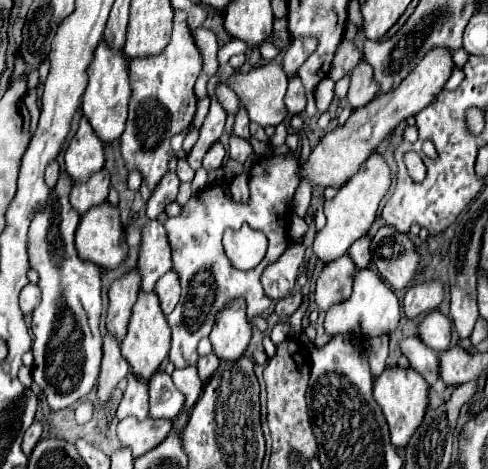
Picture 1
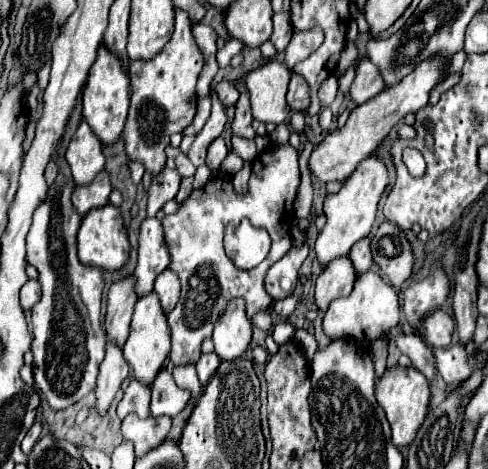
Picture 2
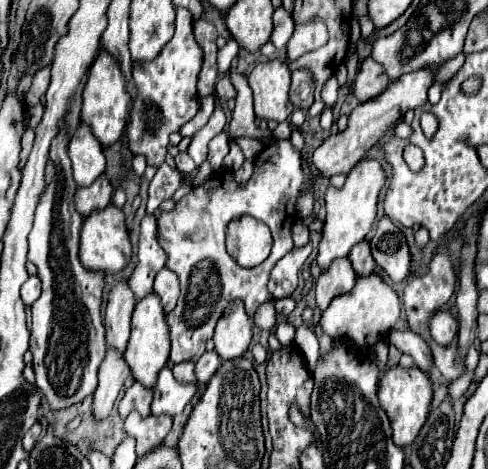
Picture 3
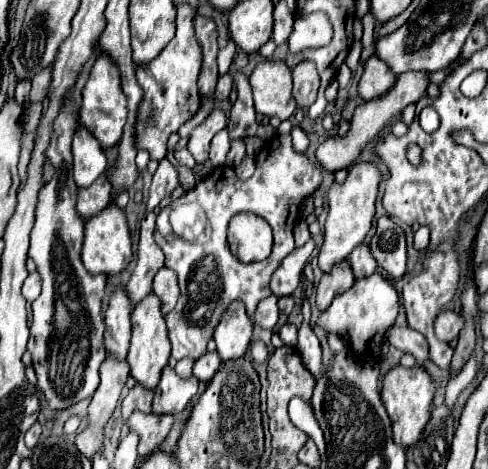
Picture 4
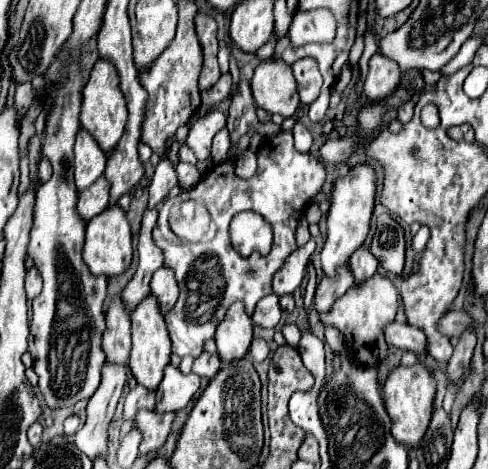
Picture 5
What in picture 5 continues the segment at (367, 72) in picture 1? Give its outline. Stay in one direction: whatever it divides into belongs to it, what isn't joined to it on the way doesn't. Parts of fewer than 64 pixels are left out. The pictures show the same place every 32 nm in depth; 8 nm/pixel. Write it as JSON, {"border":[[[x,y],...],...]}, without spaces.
{"border":[[[376,52],[368,62],[368,74],[362,84],[362,96],[372,102],[382,100],[396,90],[400,78],[402,78],[402,70],[398,70],[398,66],[392,60]]]}

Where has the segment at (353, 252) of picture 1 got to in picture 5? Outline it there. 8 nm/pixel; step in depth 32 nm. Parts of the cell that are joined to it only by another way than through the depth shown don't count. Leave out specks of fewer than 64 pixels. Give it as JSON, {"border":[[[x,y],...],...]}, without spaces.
{"border":[[[360,246],[360,248],[352,254],[352,258],[348,260],[348,268],[352,270],[354,280],[356,280],[356,284],[358,284],[358,282],[368,280],[368,278],[378,270],[378,262],[374,260],[374,256],[370,254],[370,250],[368,250],[366,246]]]}

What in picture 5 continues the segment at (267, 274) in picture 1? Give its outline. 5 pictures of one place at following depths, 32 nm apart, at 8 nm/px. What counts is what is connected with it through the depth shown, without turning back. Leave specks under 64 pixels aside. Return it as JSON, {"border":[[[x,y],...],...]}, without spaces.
{"border":[[[308,240],[302,248],[296,248],[296,252],[292,252],[292,256],[288,256],[288,262],[282,264],[282,268],[276,272],[276,276],[272,280],[274,294],[278,294],[278,296],[292,294],[300,286],[300,282],[306,274],[306,264],[308,264],[314,248],[316,248],[314,240]]]}

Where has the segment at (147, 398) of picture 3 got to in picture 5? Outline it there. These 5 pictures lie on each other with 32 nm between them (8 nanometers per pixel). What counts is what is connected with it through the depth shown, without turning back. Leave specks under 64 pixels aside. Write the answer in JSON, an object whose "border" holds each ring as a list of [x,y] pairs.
{"border":[[[140,384],[134,386],[124,400],[124,420],[130,420],[138,410],[152,410],[156,402],[154,396],[156,396],[154,392],[142,388]]]}

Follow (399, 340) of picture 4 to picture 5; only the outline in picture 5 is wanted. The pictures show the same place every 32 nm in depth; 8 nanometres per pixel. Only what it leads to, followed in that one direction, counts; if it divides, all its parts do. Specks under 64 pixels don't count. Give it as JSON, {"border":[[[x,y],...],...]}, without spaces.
{"border":[[[392,322],[392,324],[386,326],[384,334],[386,334],[388,344],[392,344],[400,350],[414,352],[420,358],[426,354],[426,336],[424,336],[424,332],[420,332],[418,328],[412,328],[410,324]]]}

